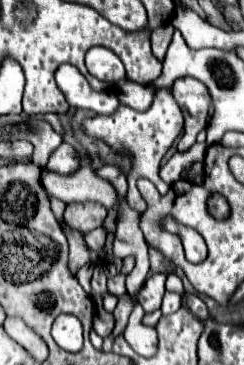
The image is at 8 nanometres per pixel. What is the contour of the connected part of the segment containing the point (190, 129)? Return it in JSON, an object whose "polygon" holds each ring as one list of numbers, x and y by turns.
{"polygon":[[180,78,172,86,172,96,184,112,184,134,178,140,178,150,188,150,200,130,208,124,208,108,212,104,208,88,194,78]]}

